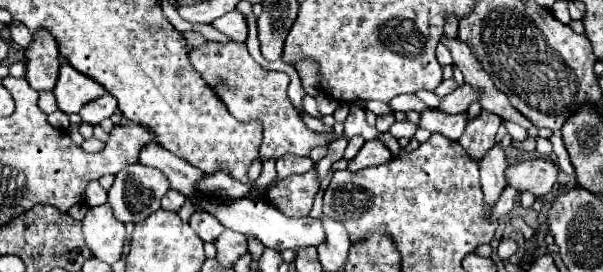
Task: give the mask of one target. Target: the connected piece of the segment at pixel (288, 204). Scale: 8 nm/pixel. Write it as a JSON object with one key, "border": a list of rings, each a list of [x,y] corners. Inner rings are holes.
{"border":[[[309,170],[305,174],[293,174],[271,186],[267,202],[279,208],[285,216],[307,216],[311,212],[319,186],[321,180],[315,170]]]}

